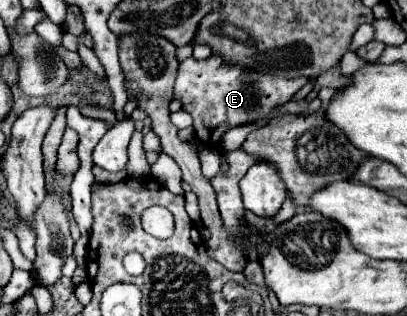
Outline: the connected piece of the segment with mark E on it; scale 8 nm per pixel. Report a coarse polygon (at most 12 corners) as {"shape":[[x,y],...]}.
{"shape":[[179,64],[172,99],[200,143],[276,117],[308,77]]}

